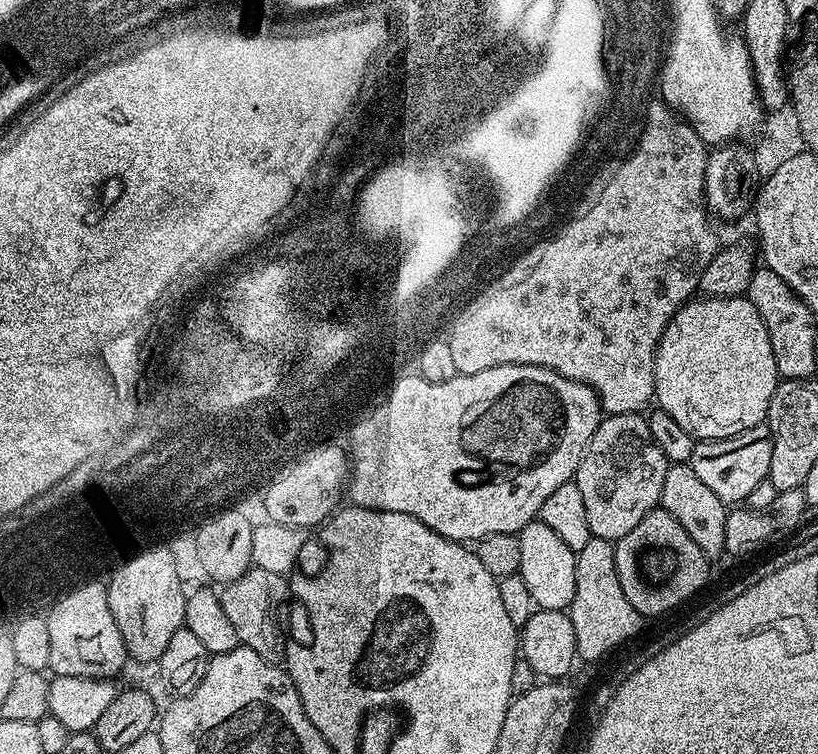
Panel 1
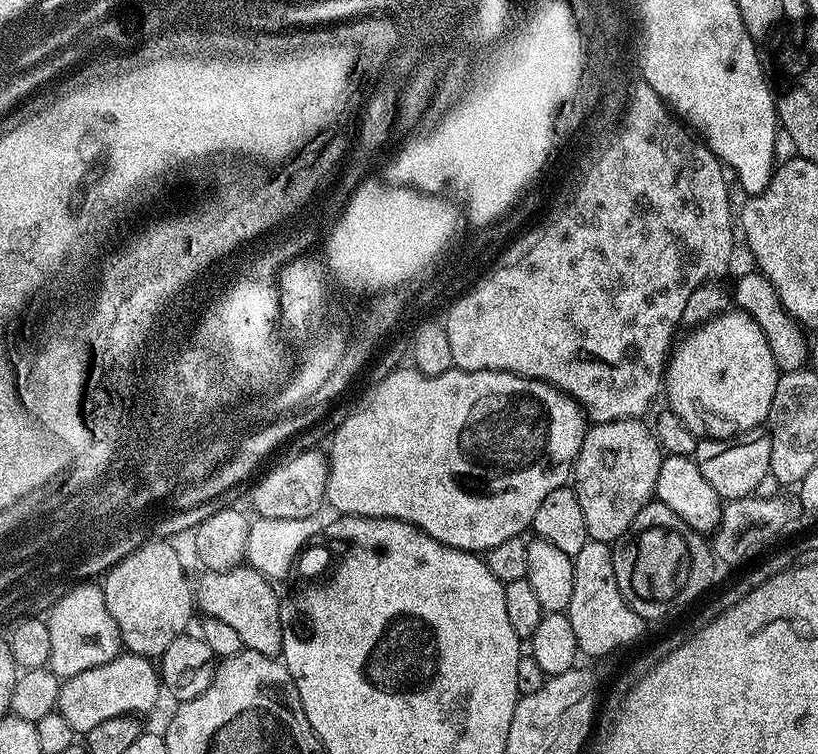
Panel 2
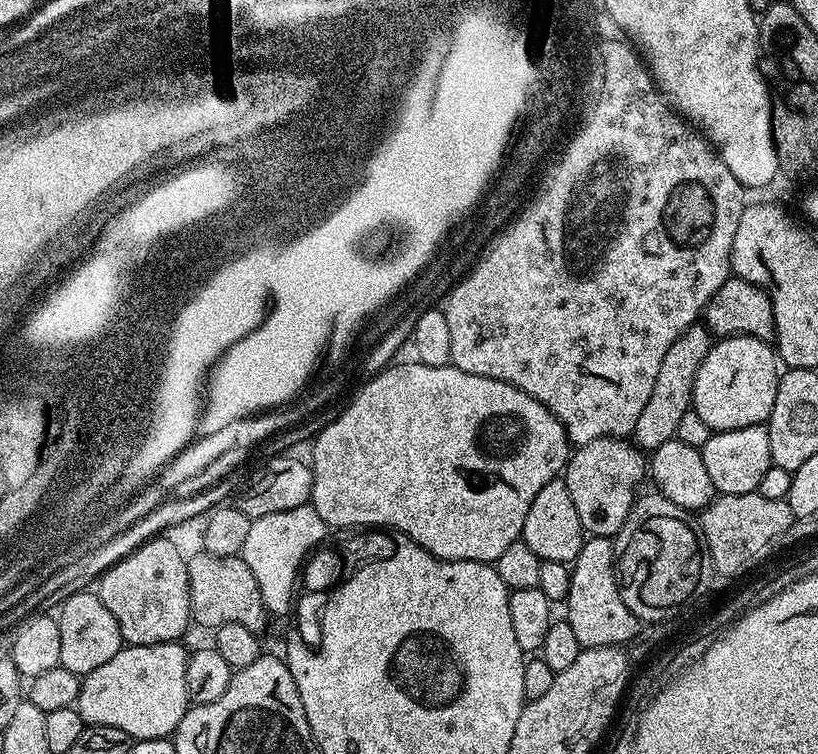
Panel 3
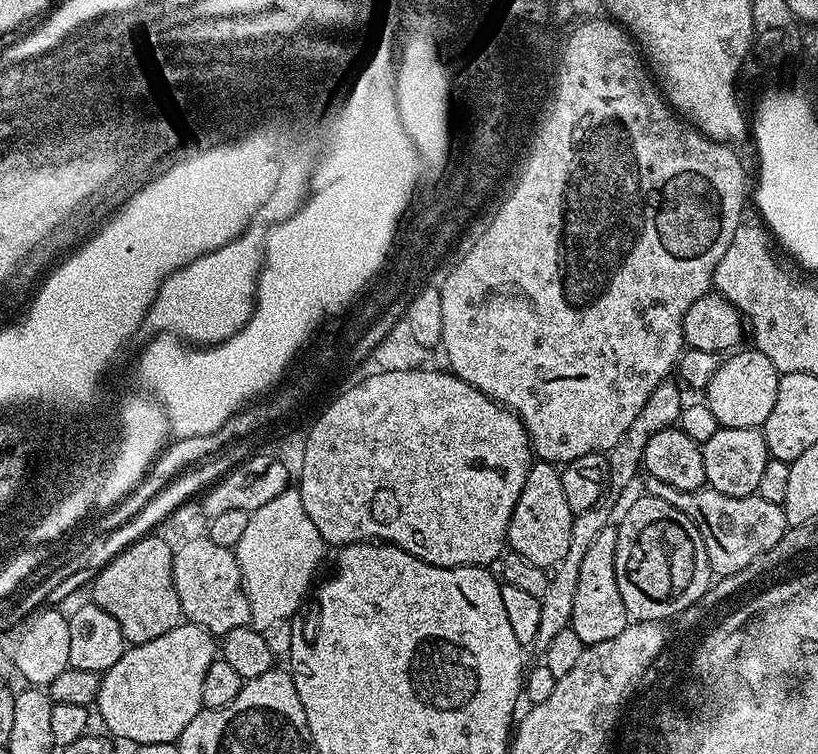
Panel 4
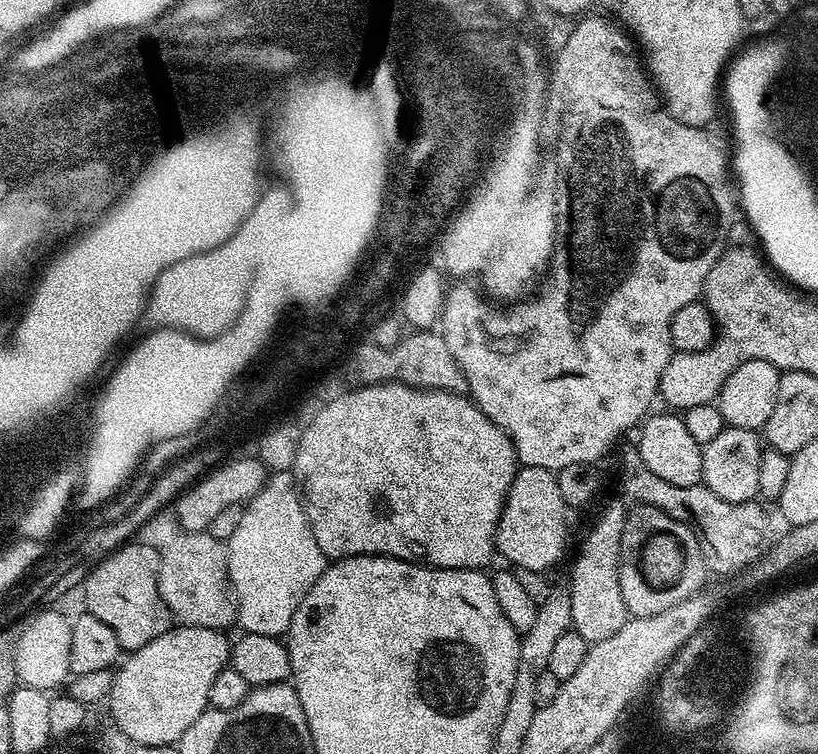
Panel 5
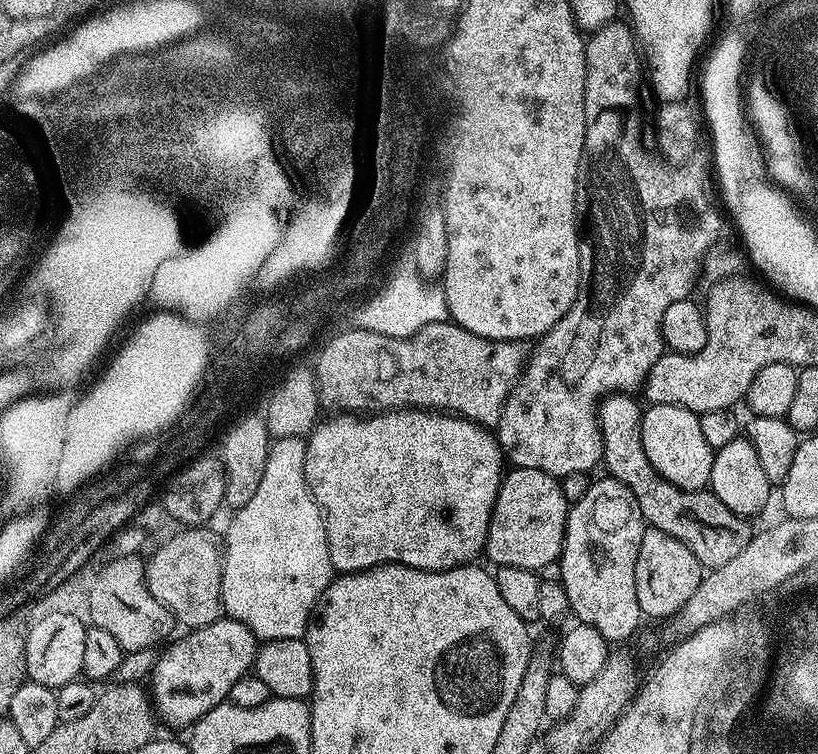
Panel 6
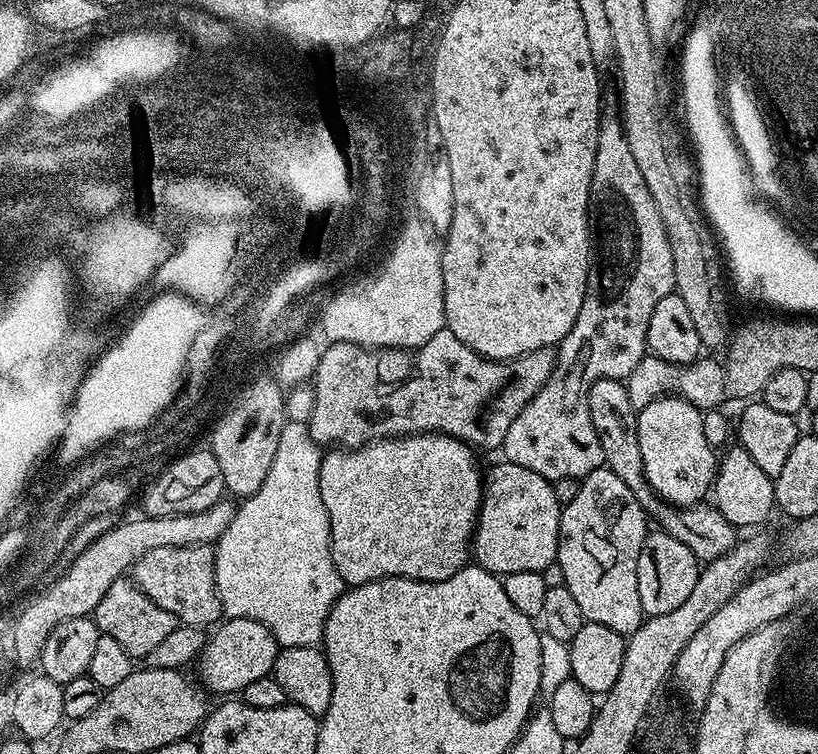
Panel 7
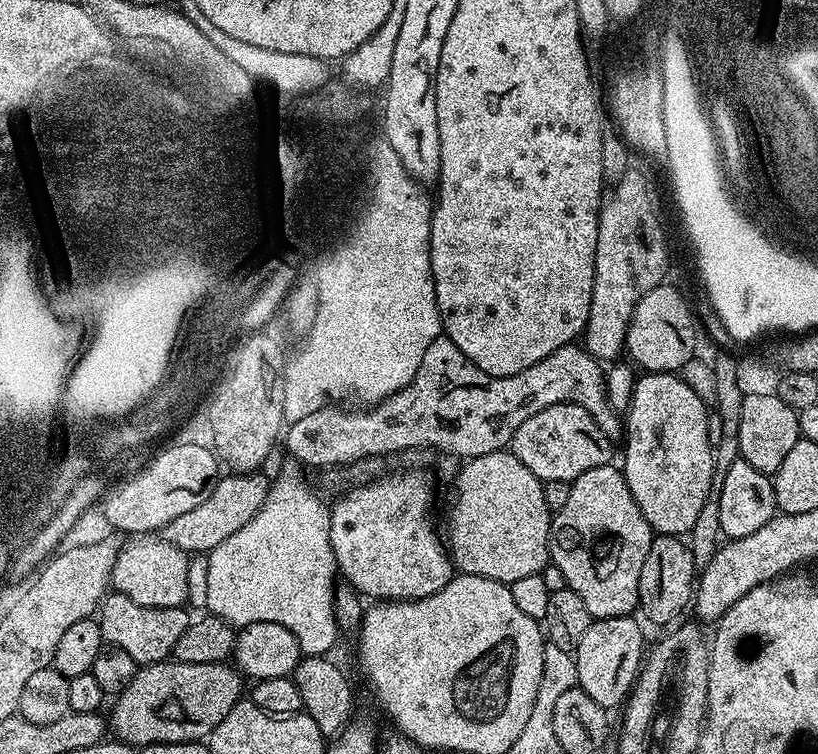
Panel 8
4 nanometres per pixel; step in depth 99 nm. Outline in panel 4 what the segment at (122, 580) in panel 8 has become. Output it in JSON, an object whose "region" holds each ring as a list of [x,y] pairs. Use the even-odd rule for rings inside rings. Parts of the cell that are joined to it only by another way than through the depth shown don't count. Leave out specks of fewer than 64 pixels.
{"region":[[[207,538],[186,542],[185,545],[177,547],[173,551],[172,577],[174,578],[174,590],[178,594],[178,602],[180,603],[180,614],[187,623],[204,628],[216,638],[223,638],[230,630],[238,630],[251,625],[250,602],[244,592],[244,579],[233,549],[218,546],[218,542]]]}

